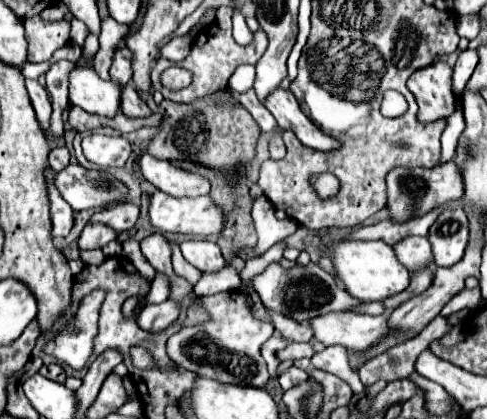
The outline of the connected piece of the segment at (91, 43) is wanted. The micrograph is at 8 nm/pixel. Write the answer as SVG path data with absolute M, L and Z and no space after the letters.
M89 33L89 35L87 35L87 39L85 39L85 45L83 45L83 53L87 55L87 61L79 61L77 65L91 65L93 55L97 53L97 49L99 49L97 35L95 35L95 33Z

